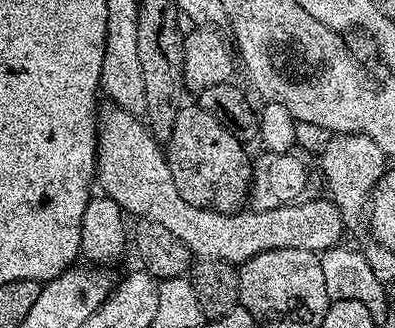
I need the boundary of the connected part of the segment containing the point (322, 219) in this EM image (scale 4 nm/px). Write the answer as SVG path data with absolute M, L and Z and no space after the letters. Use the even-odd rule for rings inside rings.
M107 103L97 113L97 144L95 147L95 171L97 185L101 188L102 196L115 200L124 214L135 216L139 221L161 223L189 251L205 261L227 261L236 267L244 261L253 259L255 255L265 251L281 251L282 249L296 249L310 253L323 254L327 249L334 249L343 237L345 218L337 206L329 199L312 199L305 203L273 207L269 211L240 211L238 213L218 213L208 209L193 207L193 203L185 203L181 199L181 191L177 191L177 183L173 183L173 171L169 171L167 154L164 146L155 140L150 128L136 114L125 111L121 106Z

